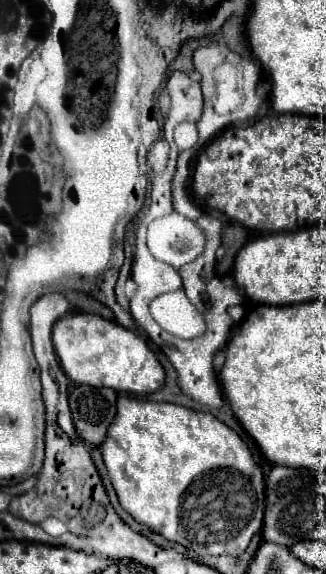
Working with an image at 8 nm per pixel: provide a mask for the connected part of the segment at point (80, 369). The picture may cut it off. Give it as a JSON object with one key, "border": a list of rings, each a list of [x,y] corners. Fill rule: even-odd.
{"border":[[[70,312],[54,324],[52,342],[66,376],[78,384],[106,386],[116,392],[152,394],[164,384],[164,370],[148,344],[132,330],[118,322],[104,320],[96,314]]]}

